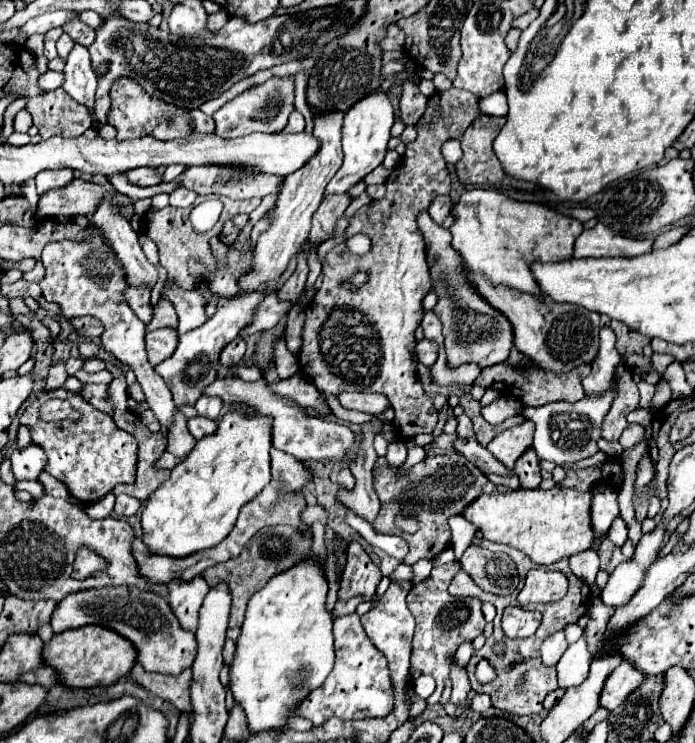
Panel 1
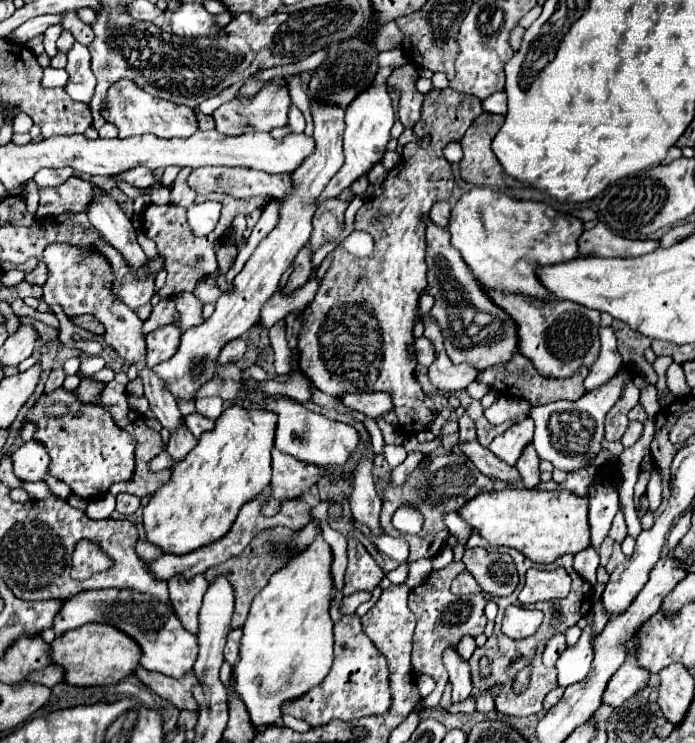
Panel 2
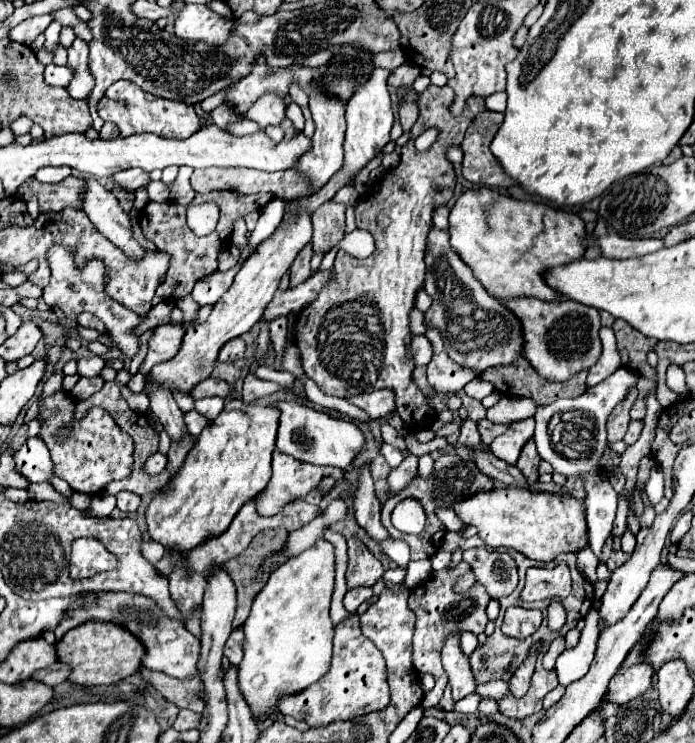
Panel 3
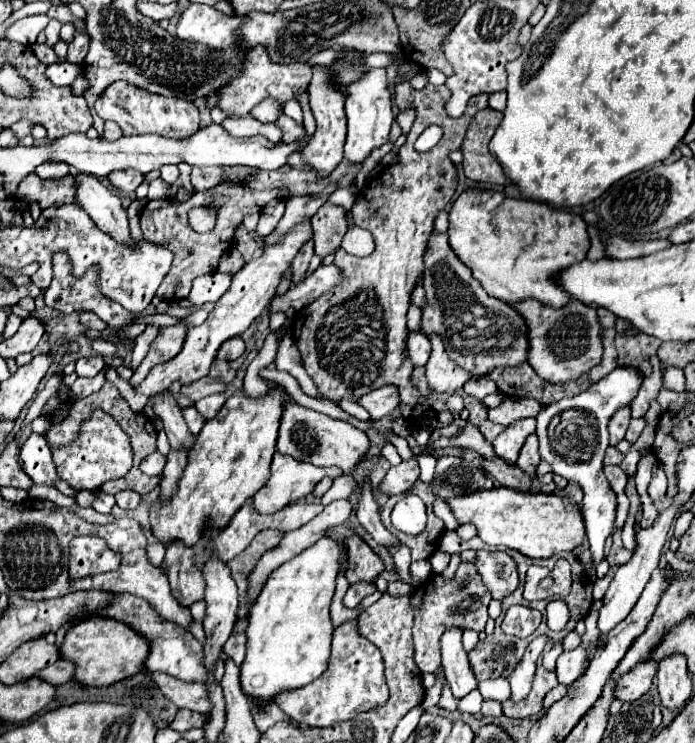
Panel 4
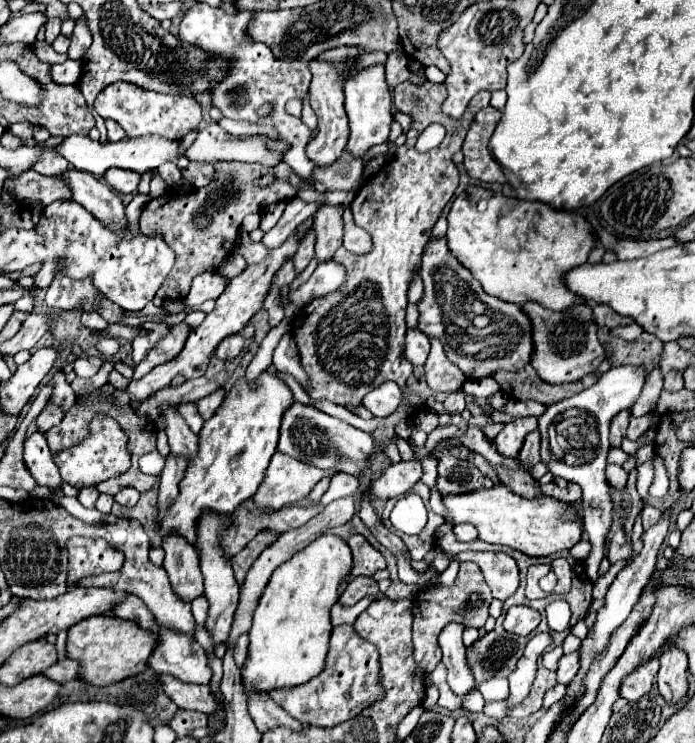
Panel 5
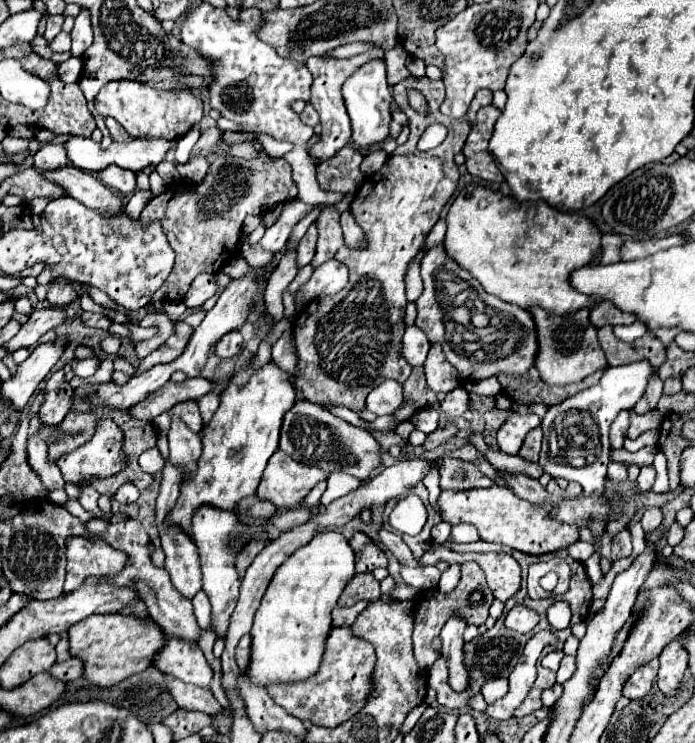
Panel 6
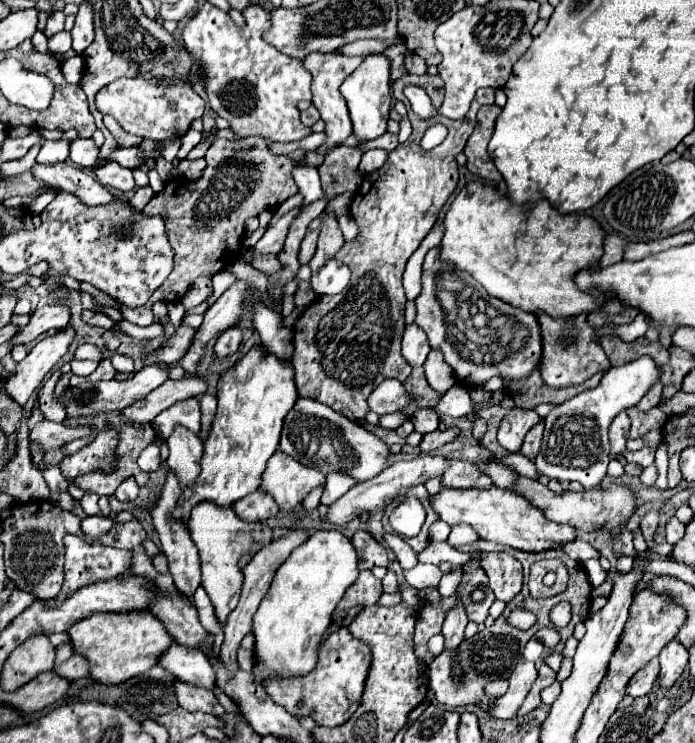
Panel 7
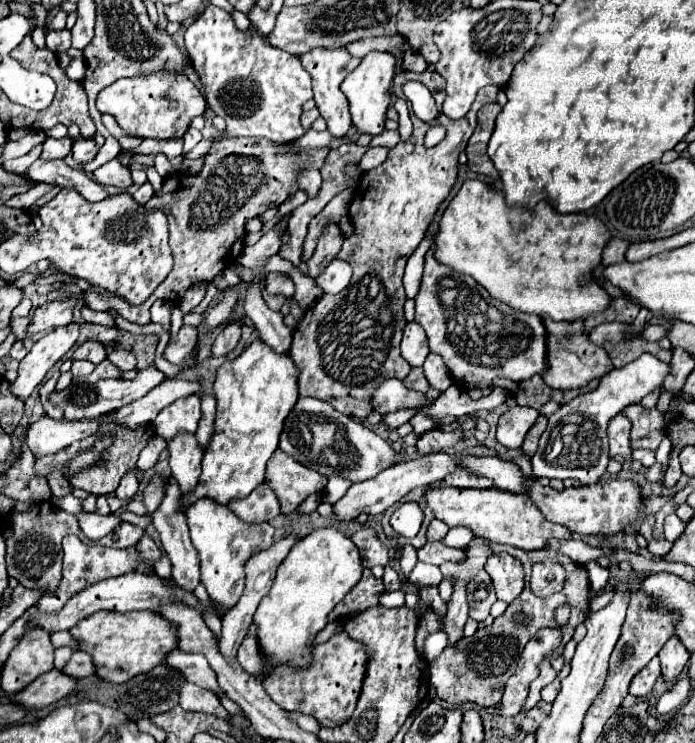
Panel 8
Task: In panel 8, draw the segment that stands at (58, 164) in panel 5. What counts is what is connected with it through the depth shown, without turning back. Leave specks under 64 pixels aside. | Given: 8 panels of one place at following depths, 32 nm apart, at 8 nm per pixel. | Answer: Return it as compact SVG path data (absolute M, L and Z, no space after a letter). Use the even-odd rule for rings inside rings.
M46 138L44 144L42 144L40 158L42 160L60 160L60 158L66 158L70 154L70 148L72 148L70 138L60 138L60 140Z

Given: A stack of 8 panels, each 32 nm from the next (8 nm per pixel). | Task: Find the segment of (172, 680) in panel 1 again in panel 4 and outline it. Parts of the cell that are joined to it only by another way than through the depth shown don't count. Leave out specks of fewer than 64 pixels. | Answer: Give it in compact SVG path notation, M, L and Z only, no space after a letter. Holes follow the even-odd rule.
M144 670L152 682L156 682L156 686L162 690L162 694L174 702L178 708L188 708L194 712L202 712L206 714L210 708L210 700L208 700L208 692L206 686L202 682L182 682L178 678L172 678L168 674L162 672L148 672Z

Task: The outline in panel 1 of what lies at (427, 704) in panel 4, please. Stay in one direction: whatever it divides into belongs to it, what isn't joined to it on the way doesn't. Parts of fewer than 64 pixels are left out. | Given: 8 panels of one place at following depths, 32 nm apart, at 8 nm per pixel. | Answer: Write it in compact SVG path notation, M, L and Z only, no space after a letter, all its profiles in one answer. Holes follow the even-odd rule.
M448 562L442 566L436 566L432 574L414 584L408 592L408 608L416 618L416 632L412 640L412 666L420 670L422 674L430 674L436 680L436 692L426 702L438 704L444 680L450 674L450 656L458 650L462 642L472 642L478 634L484 630L484 616L482 616L482 602L474 598L456 598L448 594L448 584L454 578L454 574L460 570L458 562Z

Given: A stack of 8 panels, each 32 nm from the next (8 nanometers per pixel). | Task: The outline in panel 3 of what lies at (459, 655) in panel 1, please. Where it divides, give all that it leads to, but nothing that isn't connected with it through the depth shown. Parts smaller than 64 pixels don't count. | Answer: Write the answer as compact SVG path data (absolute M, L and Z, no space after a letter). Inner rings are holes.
M462 634L462 636L460 636L460 650L462 650L464 656L470 656L476 646L478 646L476 634Z

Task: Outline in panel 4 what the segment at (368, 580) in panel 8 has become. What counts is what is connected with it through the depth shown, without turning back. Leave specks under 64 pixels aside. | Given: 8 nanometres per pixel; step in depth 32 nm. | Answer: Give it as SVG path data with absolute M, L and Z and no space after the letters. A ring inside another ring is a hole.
M358 582L358 584L352 584L344 596L344 606L346 608L356 608L366 596L374 594L376 588L372 582Z

